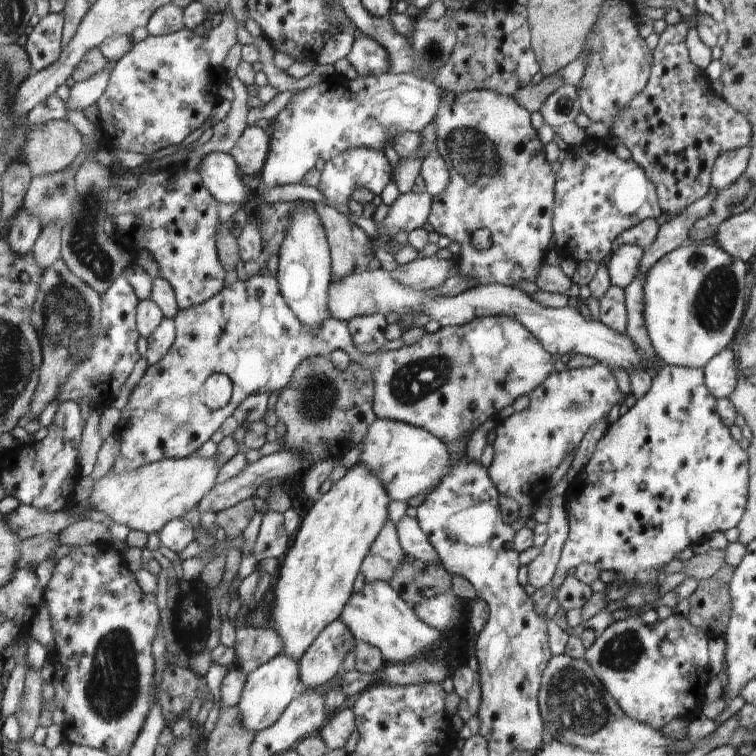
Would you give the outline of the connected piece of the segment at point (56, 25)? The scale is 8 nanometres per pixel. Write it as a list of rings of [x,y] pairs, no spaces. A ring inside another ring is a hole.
[[[50,12],[43,19],[36,20],[26,45],[36,72],[58,64],[64,50],[66,19],[65,13]]]

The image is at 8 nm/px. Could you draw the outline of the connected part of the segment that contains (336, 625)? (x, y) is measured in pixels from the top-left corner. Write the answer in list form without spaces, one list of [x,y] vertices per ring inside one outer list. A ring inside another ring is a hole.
[[[341,618],[332,621],[299,660],[302,683],[315,688],[327,685],[342,669],[345,656],[358,644]]]

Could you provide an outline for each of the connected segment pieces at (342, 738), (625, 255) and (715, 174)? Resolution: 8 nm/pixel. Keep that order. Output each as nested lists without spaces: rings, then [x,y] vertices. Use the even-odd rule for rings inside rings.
[[[351,708],[340,710],[329,716],[319,732],[326,745],[326,750],[344,749],[355,727],[355,716]]]
[[[622,245],[614,249],[612,256],[607,262],[608,274],[612,285],[626,288],[635,280],[639,273],[640,262],[646,250],[641,246]]]
[[[752,141],[748,146],[728,150],[715,161],[711,172],[711,188],[717,191],[724,190],[742,176],[749,161],[750,146],[752,146]]]

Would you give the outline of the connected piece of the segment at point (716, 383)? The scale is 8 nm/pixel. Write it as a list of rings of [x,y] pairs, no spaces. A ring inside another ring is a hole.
[[[730,348],[718,353],[704,368],[707,389],[719,400],[735,392],[741,376],[736,358]]]

